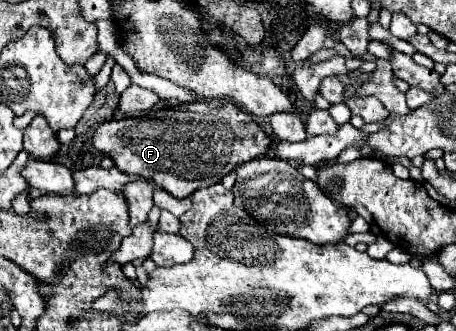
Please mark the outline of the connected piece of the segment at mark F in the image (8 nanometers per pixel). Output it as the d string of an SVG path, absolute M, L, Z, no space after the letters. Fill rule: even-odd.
M224 98L196 100L178 108L154 110L146 118L112 120L98 126L94 146L108 154L116 168L152 180L176 198L188 198L198 188L212 186L238 164L262 158L270 152L268 134L254 118Z

